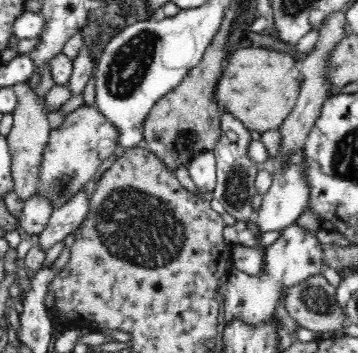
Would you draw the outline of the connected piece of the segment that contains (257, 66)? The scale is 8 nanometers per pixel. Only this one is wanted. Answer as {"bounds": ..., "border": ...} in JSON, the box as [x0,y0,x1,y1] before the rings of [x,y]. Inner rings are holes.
{"bounds":[213,45,301,130],"border":[[[252,45],[234,49],[223,66],[213,95],[219,111],[233,115],[248,130],[277,129],[292,111],[301,90],[299,62],[288,53]]]}

